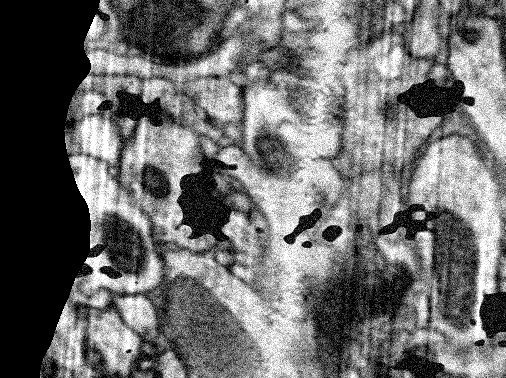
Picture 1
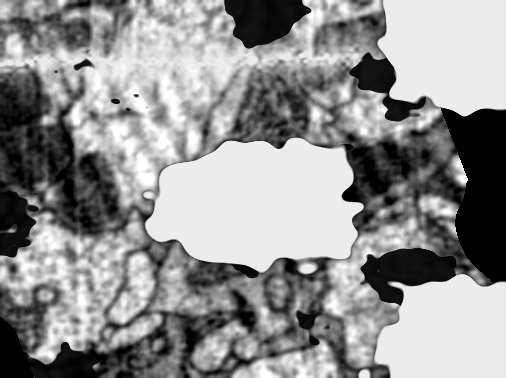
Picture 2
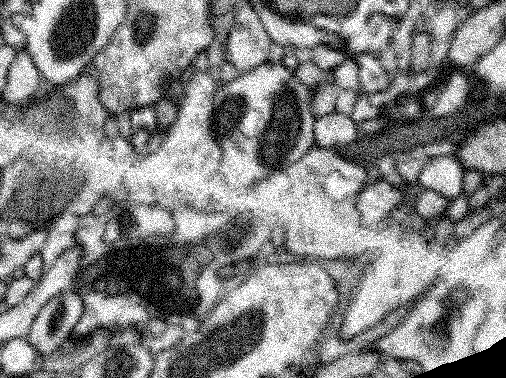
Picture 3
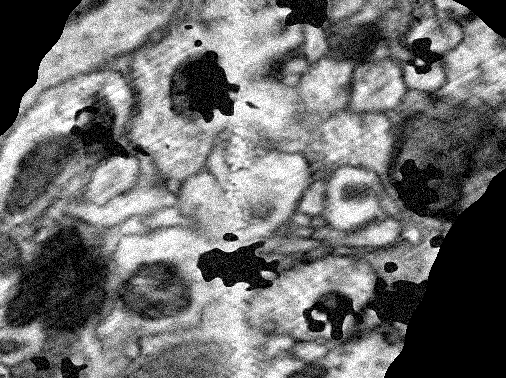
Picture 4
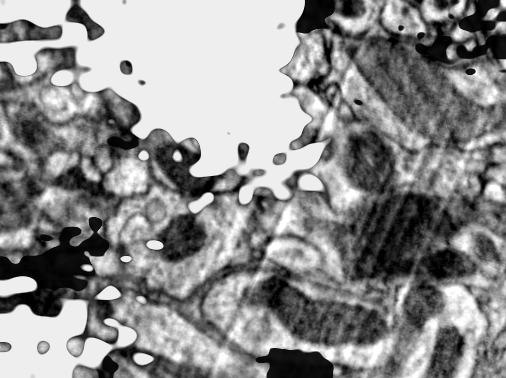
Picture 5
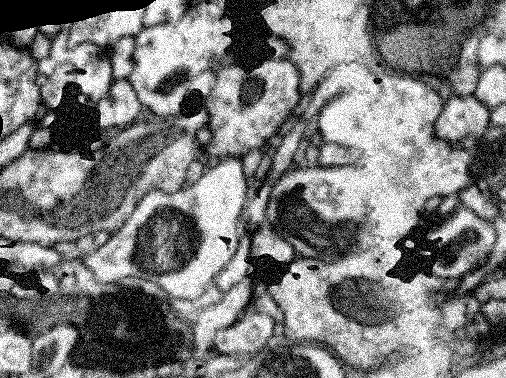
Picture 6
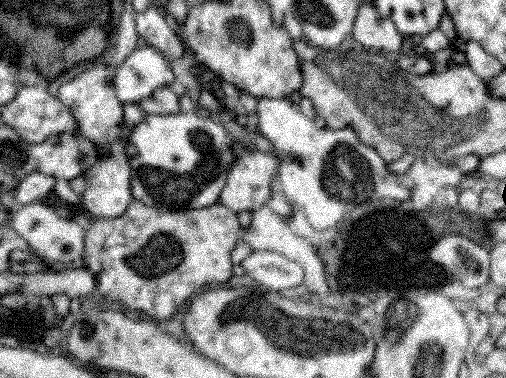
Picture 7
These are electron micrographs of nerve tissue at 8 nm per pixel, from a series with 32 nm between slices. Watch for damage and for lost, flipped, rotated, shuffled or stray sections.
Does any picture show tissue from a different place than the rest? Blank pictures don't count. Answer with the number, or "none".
2

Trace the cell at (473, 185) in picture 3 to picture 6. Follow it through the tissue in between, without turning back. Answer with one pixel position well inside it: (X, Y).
(499, 312)

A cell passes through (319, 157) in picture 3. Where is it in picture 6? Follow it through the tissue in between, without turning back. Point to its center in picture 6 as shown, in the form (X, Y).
(301, 288)

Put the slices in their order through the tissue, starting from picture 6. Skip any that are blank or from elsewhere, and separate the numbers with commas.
6, 4, 7, 5, 1, 3

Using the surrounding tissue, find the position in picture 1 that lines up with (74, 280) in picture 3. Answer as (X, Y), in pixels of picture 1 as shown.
(324, 361)

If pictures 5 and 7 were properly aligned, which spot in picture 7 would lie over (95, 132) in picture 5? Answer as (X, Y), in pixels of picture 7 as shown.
(71, 152)

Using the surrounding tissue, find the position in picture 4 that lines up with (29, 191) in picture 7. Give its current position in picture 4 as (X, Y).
(316, 38)

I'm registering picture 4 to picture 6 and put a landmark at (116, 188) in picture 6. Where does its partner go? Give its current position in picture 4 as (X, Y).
(183, 359)

